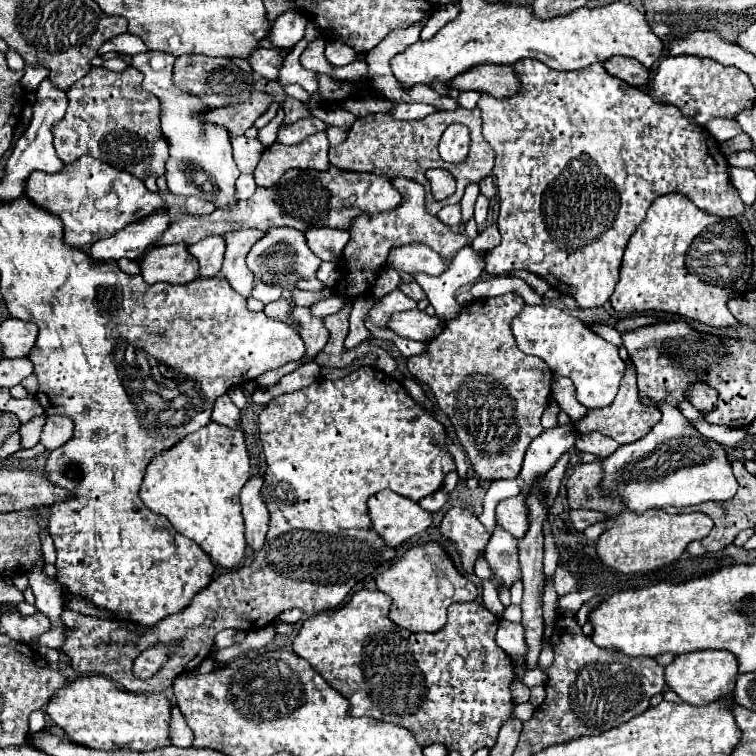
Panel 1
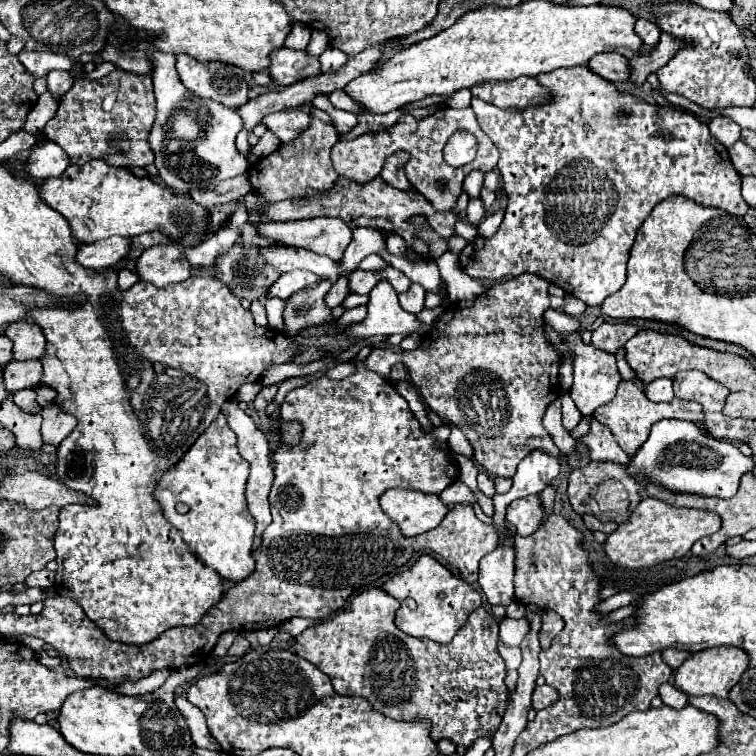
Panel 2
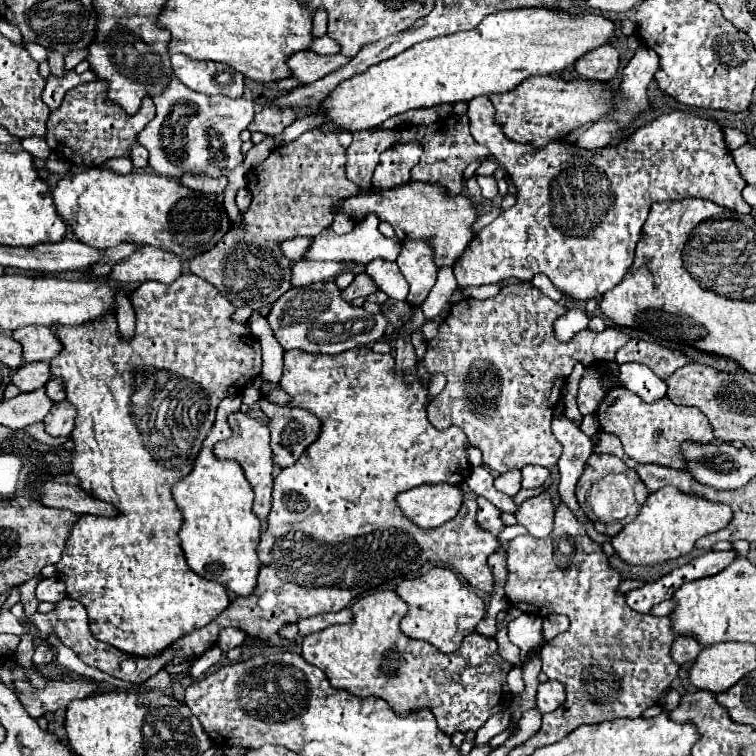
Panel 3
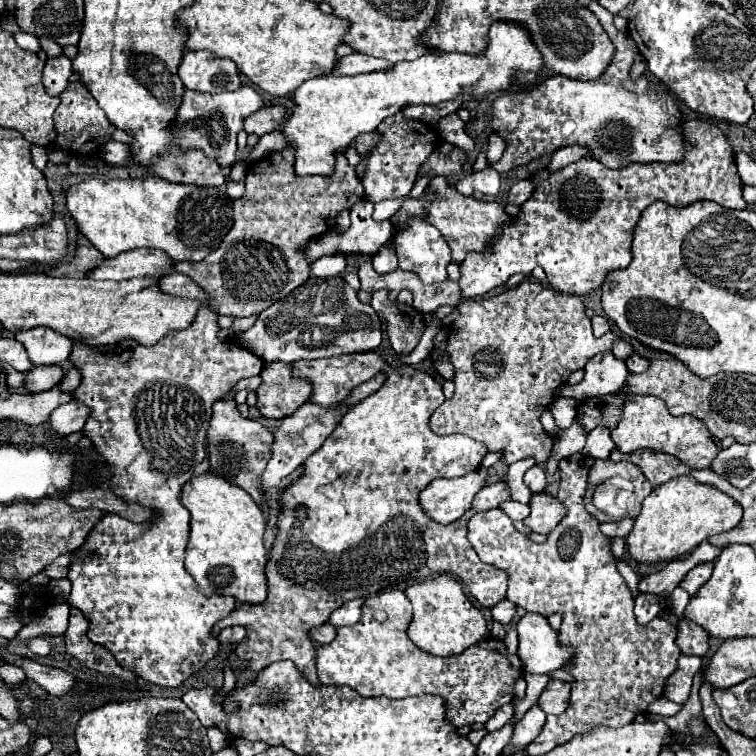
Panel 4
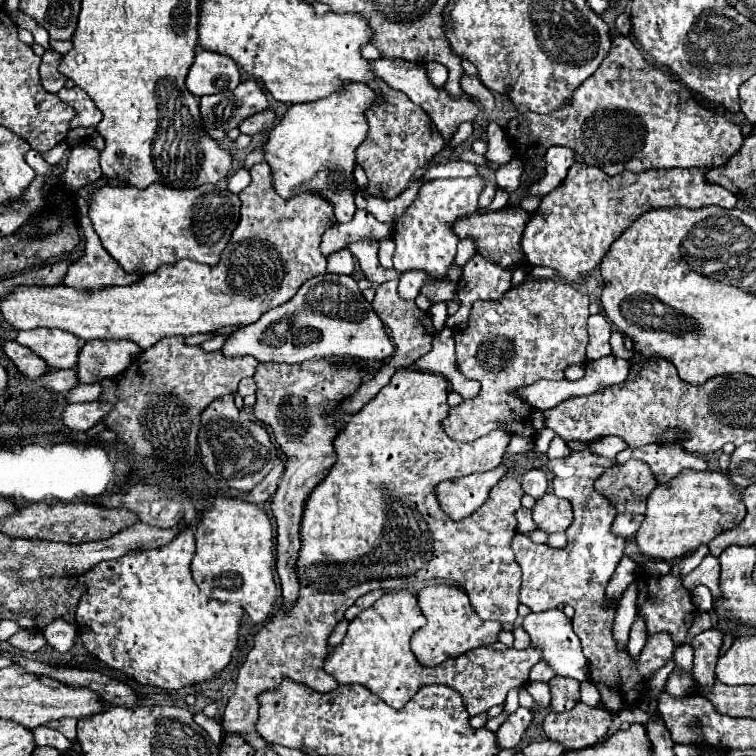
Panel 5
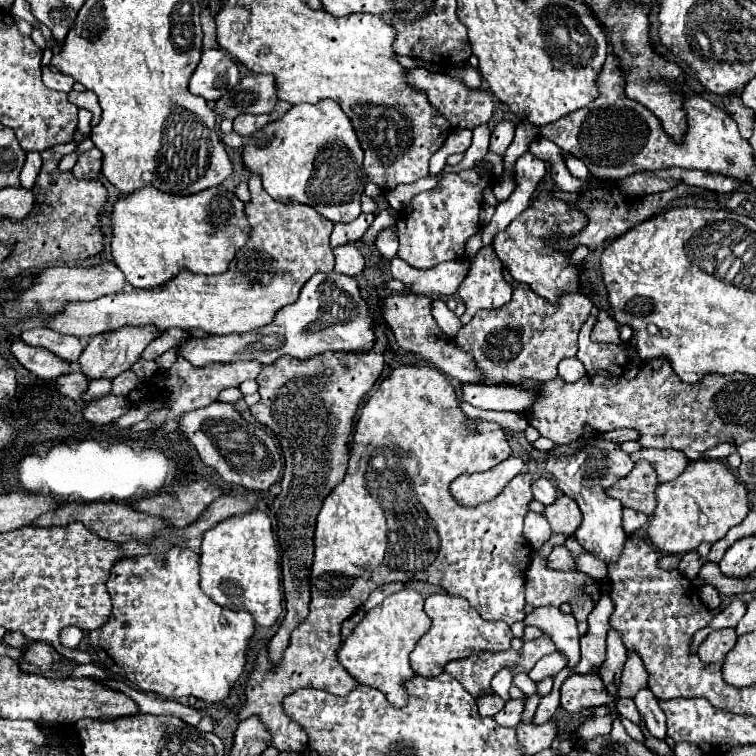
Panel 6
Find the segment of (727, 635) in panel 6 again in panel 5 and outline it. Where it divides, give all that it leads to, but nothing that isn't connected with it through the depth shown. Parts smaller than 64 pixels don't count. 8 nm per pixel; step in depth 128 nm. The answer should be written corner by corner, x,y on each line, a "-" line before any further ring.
704,630
690,642
694,650
694,678
702,690
712,690
714,686
714,666
718,660
718,650
722,646
722,632
720,630

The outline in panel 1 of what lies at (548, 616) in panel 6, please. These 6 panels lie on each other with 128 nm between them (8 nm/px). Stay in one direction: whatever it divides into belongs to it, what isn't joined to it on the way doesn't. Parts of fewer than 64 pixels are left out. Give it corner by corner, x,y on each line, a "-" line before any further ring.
502,620
498,634
496,634
496,642
512,660
516,660
516,656
526,656
526,652
528,652
522,624

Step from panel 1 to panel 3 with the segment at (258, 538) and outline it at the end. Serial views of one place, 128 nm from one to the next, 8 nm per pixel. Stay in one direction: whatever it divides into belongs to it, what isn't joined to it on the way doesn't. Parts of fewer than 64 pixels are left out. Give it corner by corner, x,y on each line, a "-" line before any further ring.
232,412
232,416
228,416
228,422
232,426
232,436
222,442
222,444
216,444
214,452
218,458
232,458
232,460
238,460
240,466
244,468
244,474
256,494
254,498
254,508
252,512
260,518
260,522
264,524
266,518
268,518
268,512
270,512
270,504
272,504
272,448
270,448
270,428
248,418
246,414
242,412

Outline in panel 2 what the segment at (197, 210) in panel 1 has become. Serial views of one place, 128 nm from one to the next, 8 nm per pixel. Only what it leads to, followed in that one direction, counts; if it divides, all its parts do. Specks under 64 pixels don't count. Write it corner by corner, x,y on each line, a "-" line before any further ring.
242,174
232,180
226,180
224,184
220,184
220,188
196,190
196,192
190,192
190,196
202,208
212,208
212,206
220,206
220,204
228,204
232,200
238,200
238,198
246,196
250,190
252,190
252,184
248,180
248,176

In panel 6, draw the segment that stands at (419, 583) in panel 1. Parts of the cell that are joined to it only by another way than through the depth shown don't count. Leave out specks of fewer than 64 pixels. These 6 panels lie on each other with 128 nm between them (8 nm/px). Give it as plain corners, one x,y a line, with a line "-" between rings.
448,592
430,594
424,604
426,614
432,620
432,628
418,640
416,648
410,654
410,666
420,676
438,676
450,660
466,658
474,652
500,652
510,648
510,640
514,638
510,626
504,622
488,622
482,620
462,596
452,596

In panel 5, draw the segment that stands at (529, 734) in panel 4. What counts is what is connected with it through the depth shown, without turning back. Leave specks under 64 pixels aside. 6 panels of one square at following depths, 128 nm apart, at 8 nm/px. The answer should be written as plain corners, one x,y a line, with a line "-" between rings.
528,682
528,684
526,684
526,690
528,690
530,696
536,700
536,704
540,706
540,710
548,708
548,704
550,704
550,688
548,688
548,684

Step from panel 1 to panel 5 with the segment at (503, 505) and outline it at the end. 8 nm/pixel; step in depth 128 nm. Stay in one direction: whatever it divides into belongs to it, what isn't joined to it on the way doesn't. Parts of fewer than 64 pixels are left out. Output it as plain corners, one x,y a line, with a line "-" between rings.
544,494
534,504
532,518
536,526
546,534
564,532
564,528
572,524
572,506
564,498
558,498
554,494

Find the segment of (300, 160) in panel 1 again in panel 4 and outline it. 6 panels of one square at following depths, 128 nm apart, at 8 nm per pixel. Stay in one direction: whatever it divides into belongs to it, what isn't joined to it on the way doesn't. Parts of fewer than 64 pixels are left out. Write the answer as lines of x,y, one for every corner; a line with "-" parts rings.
286,148
282,152
270,154
266,160
258,160
248,168
246,176
246,194
240,200
234,200
234,226
224,236
222,244
210,252
202,262
184,262
176,264
176,272
182,272
190,276
196,284
200,284
212,298
212,304
218,308
220,314
228,316
250,316
260,314
286,294
290,294
294,288
304,284
308,280
308,268
310,260
300,252
304,244
308,244
310,238
326,234
334,230
336,216
342,210
350,210
356,202
364,198
364,188
360,178
356,176
354,168
348,164
344,154
336,154
334,172
328,176
298,176
294,172
296,152
292,148

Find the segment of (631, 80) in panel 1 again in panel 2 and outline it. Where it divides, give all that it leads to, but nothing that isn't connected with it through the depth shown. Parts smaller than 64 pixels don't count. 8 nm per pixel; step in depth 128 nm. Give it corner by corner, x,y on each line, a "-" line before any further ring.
604,52
600,56
594,56
588,62
588,68
592,68
596,74
606,78
608,82
626,82
632,74
630,62
624,60
624,56
616,56
616,52

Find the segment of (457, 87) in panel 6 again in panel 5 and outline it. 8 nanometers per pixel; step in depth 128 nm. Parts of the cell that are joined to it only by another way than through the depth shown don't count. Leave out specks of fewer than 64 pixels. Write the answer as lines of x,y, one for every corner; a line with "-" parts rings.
386,58
368,60
368,62
370,62
370,70
376,76
380,76
380,80
384,80
386,84
390,84
396,90
402,90
414,104
422,106
430,114
430,118
434,120
436,128
440,130
446,146
452,142
452,136
454,136
456,128
466,120
474,120
474,116
480,112
480,108
468,96
464,96
462,100
452,100
444,92
444,88
432,88
432,84
428,84
428,76
424,76
424,64
406,62
406,60
386,60

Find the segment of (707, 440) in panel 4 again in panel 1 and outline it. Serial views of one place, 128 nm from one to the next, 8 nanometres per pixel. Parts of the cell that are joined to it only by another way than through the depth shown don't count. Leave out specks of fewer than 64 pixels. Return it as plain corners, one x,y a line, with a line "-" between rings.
626,362
626,372
624,372
624,378
620,382
620,390
614,398
614,402
606,408
596,408
596,410
588,410
588,414
574,422
574,428
580,432
580,434
586,434
586,432
602,432
604,436
610,436
614,438
618,444
630,444
630,442
636,442
640,440
642,436
646,436
650,432
650,428
660,420
660,410
658,408
652,408
652,406
644,406
638,398
638,390
636,390
636,370
634,370
634,364
632,362

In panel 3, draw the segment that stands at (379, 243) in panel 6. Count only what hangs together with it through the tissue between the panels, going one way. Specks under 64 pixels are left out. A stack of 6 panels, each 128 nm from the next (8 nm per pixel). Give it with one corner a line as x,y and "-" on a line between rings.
372,260
370,264
366,264
366,274
372,276
372,280
378,286
378,290
386,292
390,298
406,300
408,282
404,280
404,276
402,276
402,272
400,272
396,262

